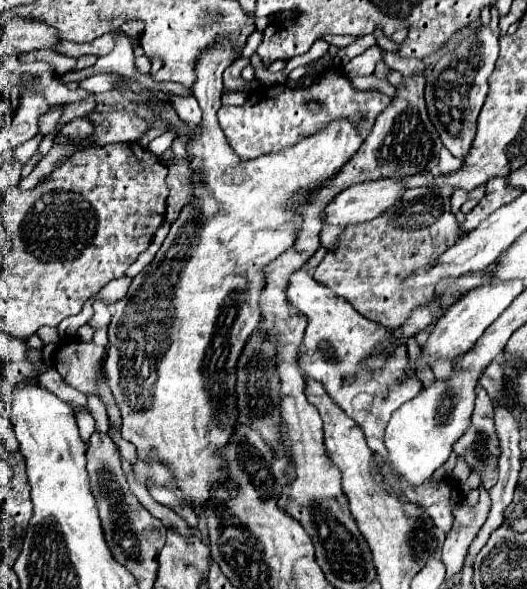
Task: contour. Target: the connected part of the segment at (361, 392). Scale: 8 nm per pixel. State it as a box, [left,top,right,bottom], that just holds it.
[287,267,421,459]

